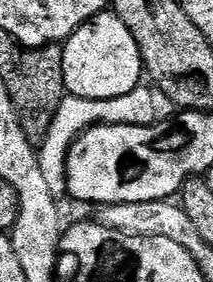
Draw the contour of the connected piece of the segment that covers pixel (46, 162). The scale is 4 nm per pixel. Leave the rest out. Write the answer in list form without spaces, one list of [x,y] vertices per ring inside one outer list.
[[[140,83],[135,90],[130,91],[127,95],[120,95],[111,99],[94,101],[93,99],[77,98],[70,95],[64,96],[53,115],[53,123],[49,127],[49,131],[41,138],[41,144],[37,149],[42,174],[46,178],[46,185],[56,199],[62,198],[67,193],[67,153],[75,144],[75,140],[86,129],[92,129],[95,125],[155,124],[157,114],[155,114],[154,96],[156,97],[156,94],[143,83]]]

